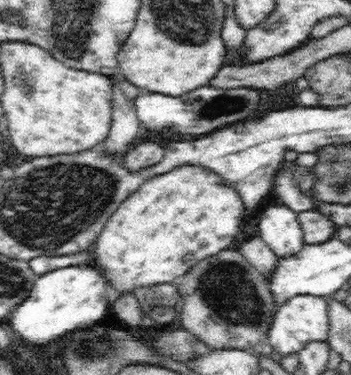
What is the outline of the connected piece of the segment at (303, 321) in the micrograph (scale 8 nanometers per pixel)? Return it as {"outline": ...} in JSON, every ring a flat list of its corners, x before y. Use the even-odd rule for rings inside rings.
{"outline":[[295,295,276,308,267,331,268,342,272,351,277,351,282,357,298,353,310,341,327,341,329,327,327,299,314,295]]}

